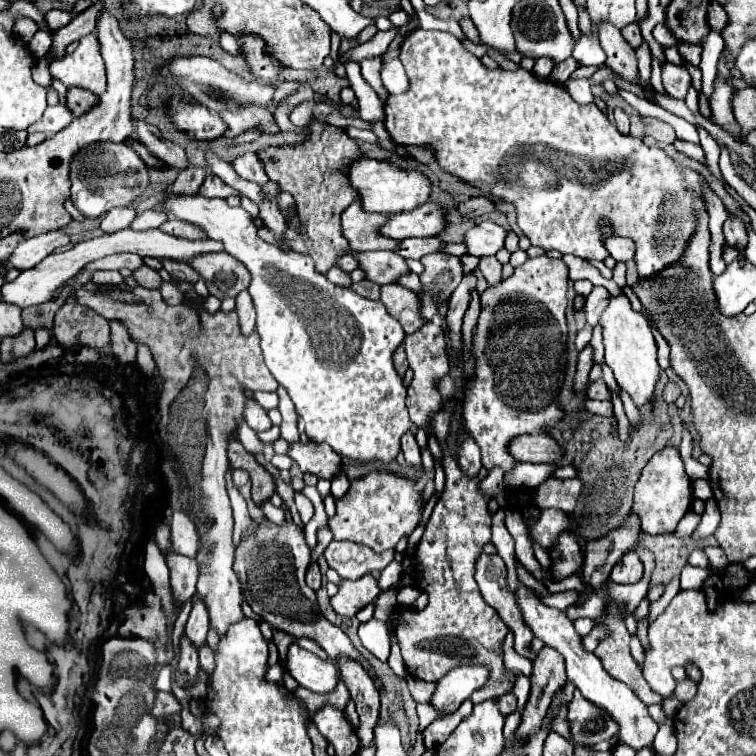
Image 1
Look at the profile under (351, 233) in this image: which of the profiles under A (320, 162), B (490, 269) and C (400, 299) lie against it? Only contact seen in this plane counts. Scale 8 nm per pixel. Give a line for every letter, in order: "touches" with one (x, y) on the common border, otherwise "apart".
A: touches (341, 227)
B: apart
C: apart

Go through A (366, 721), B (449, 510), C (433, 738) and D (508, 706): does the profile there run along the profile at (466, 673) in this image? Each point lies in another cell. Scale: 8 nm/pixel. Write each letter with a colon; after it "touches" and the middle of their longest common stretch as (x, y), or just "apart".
A: apart
B: touches (469, 664)
C: touches (457, 709)
D: apart

